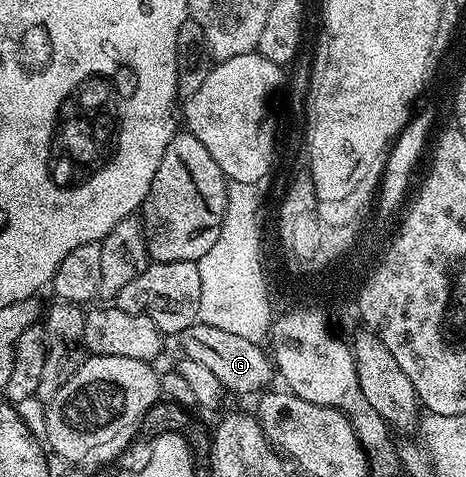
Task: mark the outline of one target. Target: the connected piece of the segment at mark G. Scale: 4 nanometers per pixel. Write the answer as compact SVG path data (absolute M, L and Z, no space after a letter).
M197 321L180 331L178 342L184 350L183 358L199 361L206 369L211 369L225 392L237 391L240 395L255 396L271 384L268 382L271 381L272 375L274 379L274 364L269 352L261 344L238 337L237 334L226 333L223 329Z

